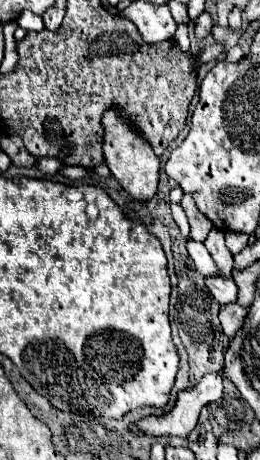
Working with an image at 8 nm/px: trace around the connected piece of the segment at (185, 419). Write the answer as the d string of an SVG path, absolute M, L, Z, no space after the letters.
M221 374L203 376L197 386L177 394L175 406L163 416L145 416L133 428L137 434L149 436L187 436L195 426L205 404L215 402L221 394Z

